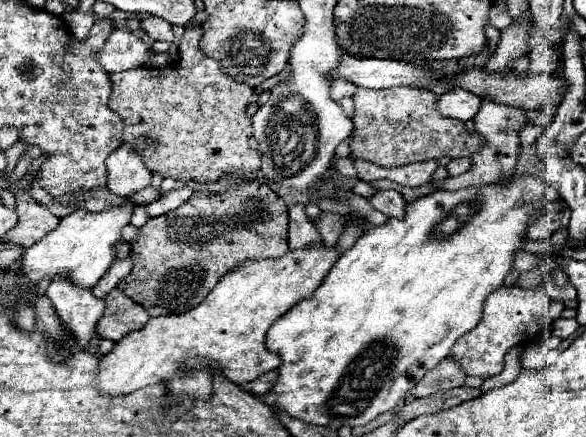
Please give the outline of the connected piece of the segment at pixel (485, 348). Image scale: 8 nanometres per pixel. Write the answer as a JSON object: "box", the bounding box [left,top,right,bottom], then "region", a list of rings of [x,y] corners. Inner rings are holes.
{"box":[450,285,552,378],"region":[[[505,285],[500,286],[486,298],[484,316],[480,324],[472,332],[466,332],[466,336],[462,336],[458,344],[454,344],[450,356],[462,364],[468,376],[488,378],[498,374],[504,366],[504,354],[512,346],[516,344],[526,346],[538,336],[538,332],[542,334],[546,328],[550,328],[552,322],[548,314],[550,305],[551,300],[542,285],[530,289],[520,286],[510,286],[510,288]]]}

